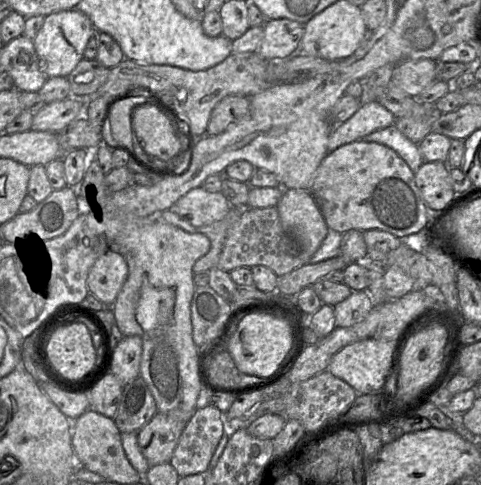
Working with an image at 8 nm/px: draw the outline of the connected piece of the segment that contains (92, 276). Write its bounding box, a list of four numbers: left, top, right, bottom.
[87,250,128,306]

